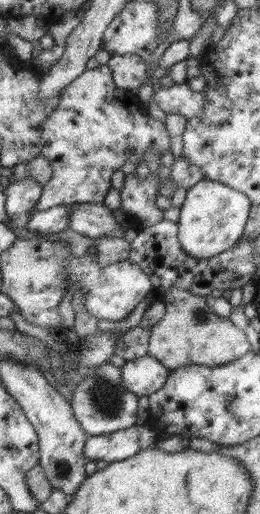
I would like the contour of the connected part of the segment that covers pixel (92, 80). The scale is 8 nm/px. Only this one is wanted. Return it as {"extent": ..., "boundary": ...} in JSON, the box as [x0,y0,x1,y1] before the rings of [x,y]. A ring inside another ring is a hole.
{"extent":[36,64,170,212],"boundary":[[[108,64],[92,65],[78,79],[75,79],[61,95],[57,110],[47,117],[43,133],[43,151],[52,164],[53,176],[43,186],[41,200],[37,203],[36,212],[46,211],[52,207],[102,202],[112,188],[112,175],[116,171],[125,171],[136,167],[138,161],[145,161],[148,150],[164,151],[170,149],[170,133],[165,122],[153,122],[153,117],[148,113],[146,104],[131,90],[119,88],[113,78],[113,73]]]}

